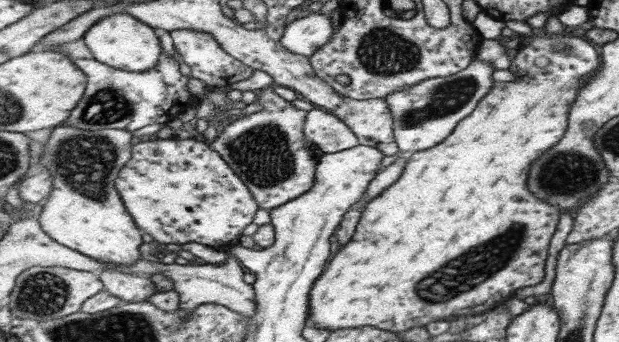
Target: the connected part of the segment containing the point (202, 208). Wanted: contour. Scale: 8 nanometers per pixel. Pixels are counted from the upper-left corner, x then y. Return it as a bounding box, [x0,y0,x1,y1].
[116,137,259,250]

